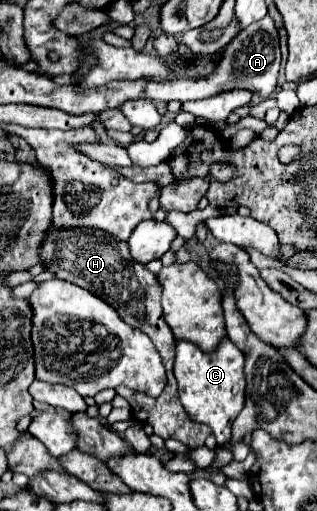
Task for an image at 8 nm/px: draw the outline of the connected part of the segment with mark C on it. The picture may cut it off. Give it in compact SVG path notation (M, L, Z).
M227 338L211 354L203 354L191 342L177 342L175 378L179 384L179 400L193 422L205 424L213 430L217 444L231 440L231 424L245 406L243 360L243 352Z

